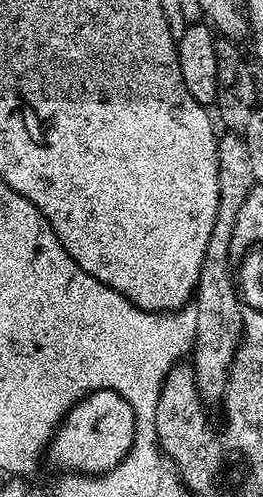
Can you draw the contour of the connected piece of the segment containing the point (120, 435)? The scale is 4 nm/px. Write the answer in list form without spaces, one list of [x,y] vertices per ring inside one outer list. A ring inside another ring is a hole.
[[[94,390],[73,403],[51,439],[51,451],[66,471],[96,476],[124,460],[133,447],[136,427],[135,412],[123,396],[110,390]]]

